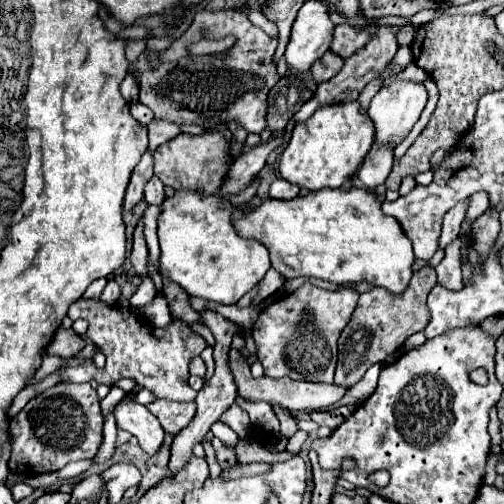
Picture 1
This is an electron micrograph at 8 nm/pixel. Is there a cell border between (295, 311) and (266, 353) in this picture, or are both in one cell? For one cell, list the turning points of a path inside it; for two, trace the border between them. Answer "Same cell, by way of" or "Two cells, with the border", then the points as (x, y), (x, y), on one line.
Same cell, by way of (279, 330)

